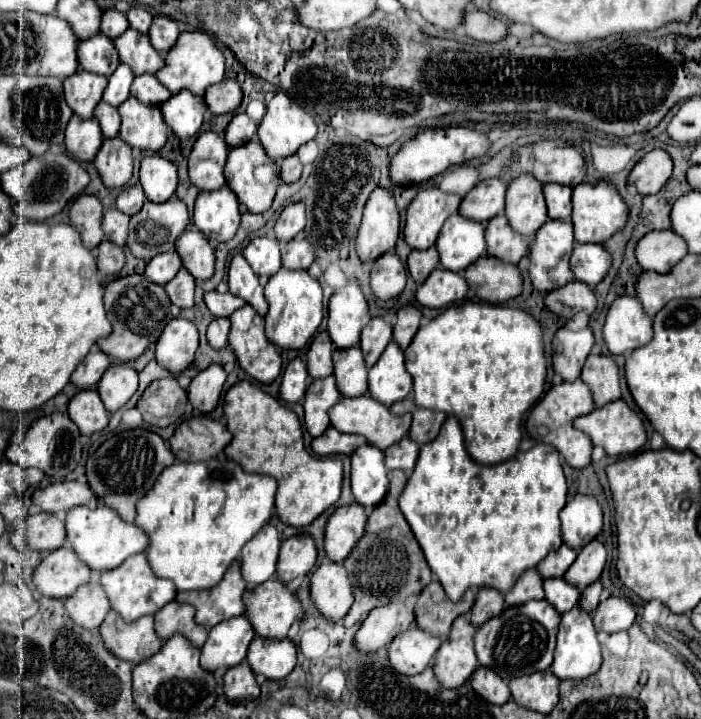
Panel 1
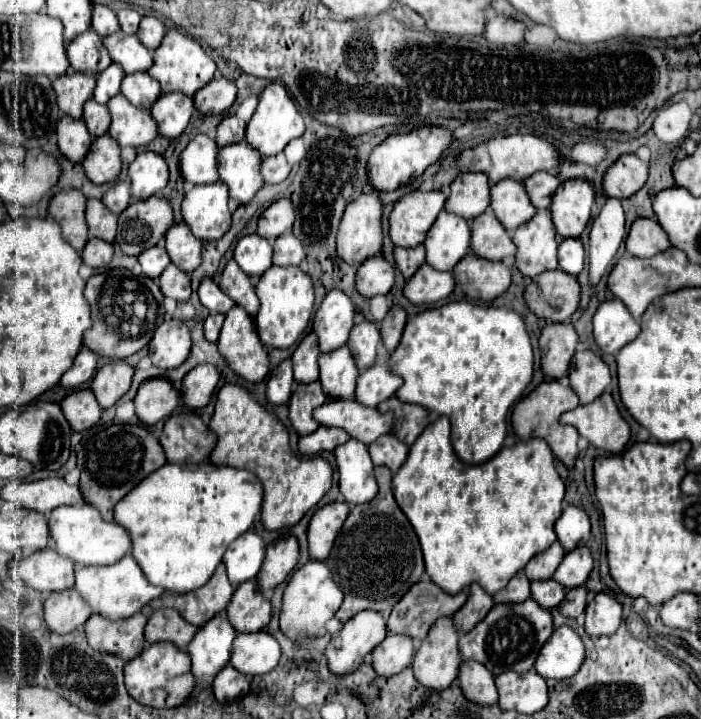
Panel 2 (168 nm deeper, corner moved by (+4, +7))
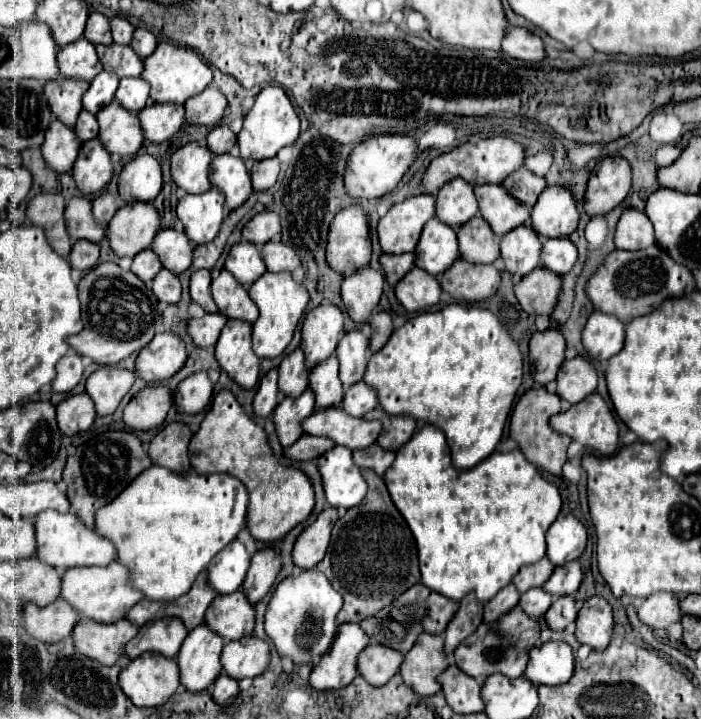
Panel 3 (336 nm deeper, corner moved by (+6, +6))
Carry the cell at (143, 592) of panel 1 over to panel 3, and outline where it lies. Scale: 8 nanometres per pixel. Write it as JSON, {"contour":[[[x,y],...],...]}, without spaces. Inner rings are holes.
{"contour":[[[111,562],[109,566],[91,566],[91,568],[69,568],[63,576],[61,598],[65,598],[81,616],[91,618],[95,622],[111,624],[121,618],[145,596],[137,590],[129,578],[129,568],[121,566],[121,562]]]}

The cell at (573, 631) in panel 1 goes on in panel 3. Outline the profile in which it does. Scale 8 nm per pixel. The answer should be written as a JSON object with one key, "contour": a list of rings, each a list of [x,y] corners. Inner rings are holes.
{"contour":[[[545,642],[535,646],[529,654],[525,678],[533,684],[557,686],[565,684],[573,676],[573,650],[565,642]]]}

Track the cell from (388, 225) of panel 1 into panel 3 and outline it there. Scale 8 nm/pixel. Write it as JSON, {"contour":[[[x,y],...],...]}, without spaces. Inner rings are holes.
{"contour":[[[351,204],[337,212],[329,226],[327,240],[327,262],[333,270],[349,276],[369,264],[371,258],[371,236],[367,212]]]}

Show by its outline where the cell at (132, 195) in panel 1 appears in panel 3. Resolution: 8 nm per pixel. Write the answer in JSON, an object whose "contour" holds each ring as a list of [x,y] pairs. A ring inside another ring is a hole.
{"contour":[[[103,192],[99,194],[95,200],[93,200],[93,216],[99,220],[99,222],[105,222],[109,224],[109,220],[115,216],[115,212],[119,210],[117,206],[117,198],[109,192]]]}

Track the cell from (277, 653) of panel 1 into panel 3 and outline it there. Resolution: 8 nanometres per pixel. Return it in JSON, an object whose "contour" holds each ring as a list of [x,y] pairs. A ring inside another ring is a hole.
{"contour":[[[249,636],[235,642],[227,642],[223,646],[221,664],[231,678],[243,680],[263,674],[269,666],[269,658],[269,644],[265,640]]]}

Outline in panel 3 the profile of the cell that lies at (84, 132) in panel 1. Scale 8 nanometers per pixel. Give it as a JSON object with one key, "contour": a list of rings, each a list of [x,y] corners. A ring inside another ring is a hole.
{"contour":[[[53,120],[45,134],[45,142],[43,142],[41,150],[43,150],[45,162],[51,170],[69,172],[81,150],[81,140],[77,138],[73,128],[65,126],[59,120]]]}

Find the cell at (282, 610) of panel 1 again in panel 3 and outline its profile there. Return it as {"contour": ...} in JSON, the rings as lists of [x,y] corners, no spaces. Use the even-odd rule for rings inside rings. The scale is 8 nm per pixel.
{"contour":[[[243,590],[217,596],[205,614],[205,624],[227,642],[241,640],[243,636],[253,634],[255,608]]]}

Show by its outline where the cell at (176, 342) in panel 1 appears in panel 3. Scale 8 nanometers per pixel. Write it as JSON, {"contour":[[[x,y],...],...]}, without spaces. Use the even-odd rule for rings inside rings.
{"contour":[[[175,332],[155,334],[155,338],[137,356],[137,374],[147,380],[165,380],[179,372],[187,362],[185,342]]]}

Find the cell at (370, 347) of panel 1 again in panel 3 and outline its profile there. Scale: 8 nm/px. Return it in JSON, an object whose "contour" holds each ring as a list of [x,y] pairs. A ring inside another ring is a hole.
{"contour":[[[361,330],[347,332],[341,338],[335,354],[341,364],[341,368],[339,368],[341,380],[343,380],[345,388],[349,388],[351,384],[359,382],[365,376],[365,370],[367,370],[367,364],[371,358],[369,338]]]}

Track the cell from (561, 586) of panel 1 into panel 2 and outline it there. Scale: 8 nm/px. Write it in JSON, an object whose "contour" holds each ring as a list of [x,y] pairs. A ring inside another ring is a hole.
{"contour":[[[555,579],[535,581],[535,583],[531,583],[531,597],[535,601],[539,601],[541,607],[553,609],[553,607],[557,607],[563,601],[565,589]]]}

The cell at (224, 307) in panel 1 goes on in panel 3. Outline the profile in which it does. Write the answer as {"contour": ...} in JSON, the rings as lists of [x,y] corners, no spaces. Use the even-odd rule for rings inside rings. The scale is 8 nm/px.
{"contour":[[[197,270],[191,276],[191,298],[193,302],[201,304],[205,308],[205,312],[217,312],[217,304],[211,298],[211,276],[209,270]]]}

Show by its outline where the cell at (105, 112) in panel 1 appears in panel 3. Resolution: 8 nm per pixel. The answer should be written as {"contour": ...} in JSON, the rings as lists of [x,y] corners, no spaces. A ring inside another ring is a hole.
{"contour":[[[81,110],[79,120],[77,120],[77,124],[75,124],[77,136],[79,136],[83,142],[87,142],[87,140],[91,140],[91,138],[97,138],[97,130],[99,130],[97,116],[91,114],[91,112],[87,112],[87,110]]]}

